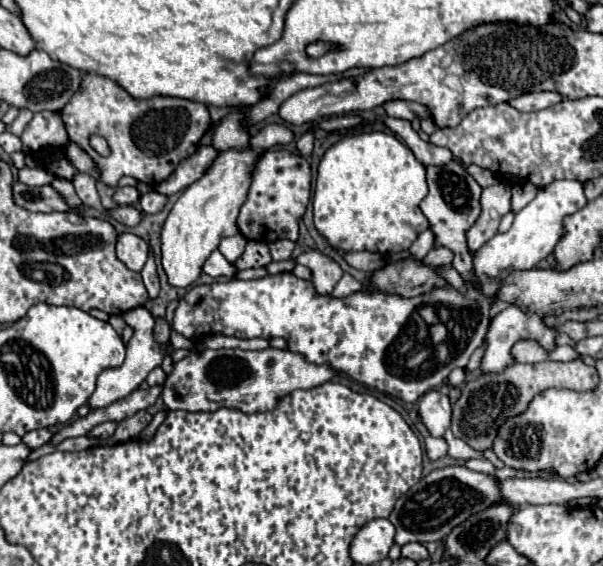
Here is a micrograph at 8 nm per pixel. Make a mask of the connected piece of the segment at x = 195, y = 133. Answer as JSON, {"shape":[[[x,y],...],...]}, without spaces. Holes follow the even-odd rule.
{"shape":[[[84,73],[82,89],[62,109],[62,119],[70,141],[78,143],[94,159],[100,169],[100,181],[110,187],[116,187],[118,179],[124,175],[142,183],[158,185],[182,159],[196,151],[202,135],[212,125],[204,103],[164,95],[132,99],[116,81],[94,73]],[[90,135],[104,137],[112,153],[108,157],[96,155],[88,143]]]}

